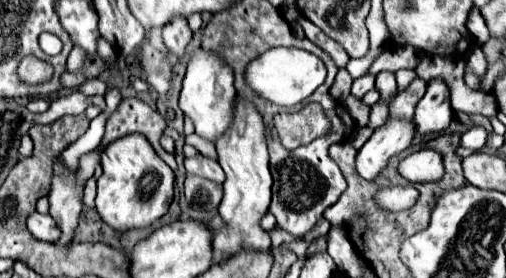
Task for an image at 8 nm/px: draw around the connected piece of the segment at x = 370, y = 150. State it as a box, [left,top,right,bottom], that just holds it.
[357,118,415,180]

